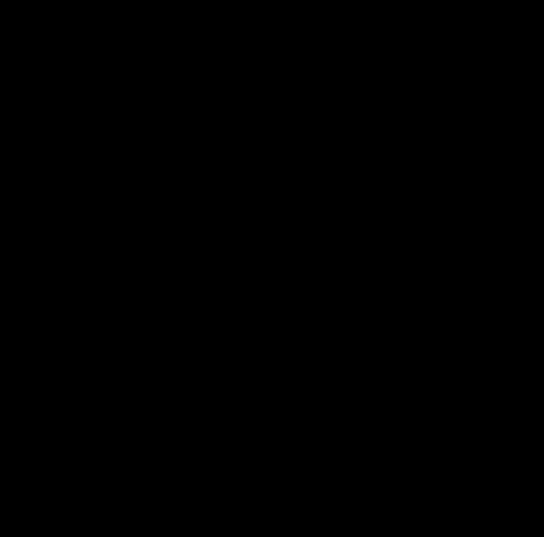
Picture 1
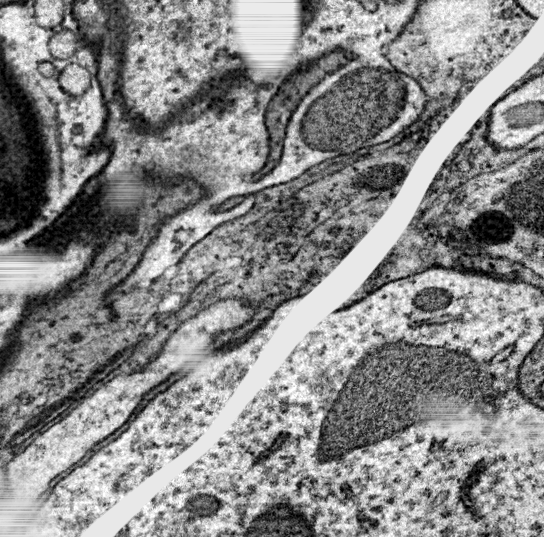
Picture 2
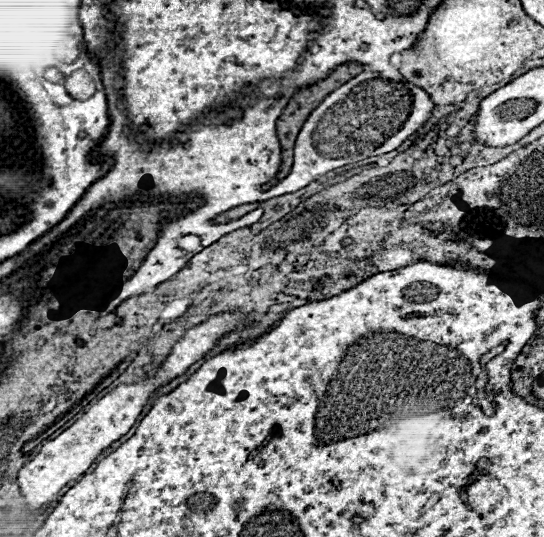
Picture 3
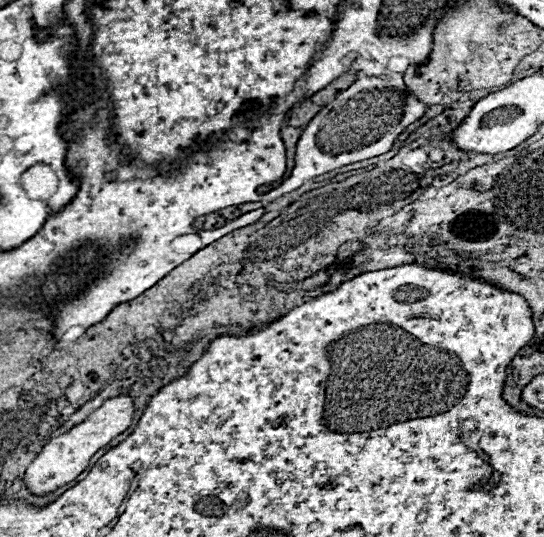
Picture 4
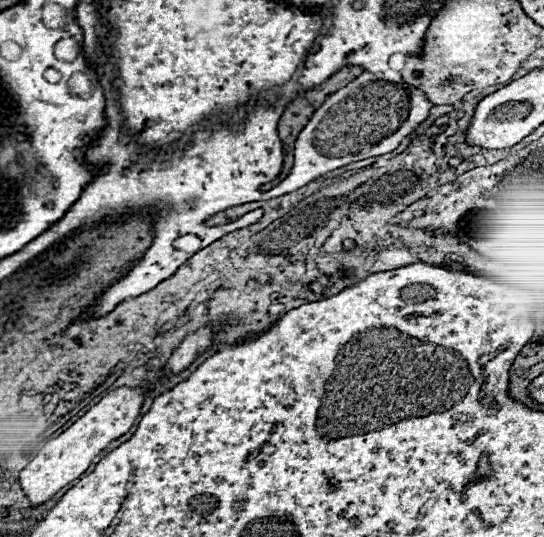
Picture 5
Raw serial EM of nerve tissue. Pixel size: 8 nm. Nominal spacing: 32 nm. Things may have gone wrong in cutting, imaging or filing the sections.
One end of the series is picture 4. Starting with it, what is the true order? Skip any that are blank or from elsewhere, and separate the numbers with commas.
4, 5, 3, 2

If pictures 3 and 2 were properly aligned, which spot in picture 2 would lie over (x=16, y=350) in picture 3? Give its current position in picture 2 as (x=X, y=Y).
(x=10, y=345)

